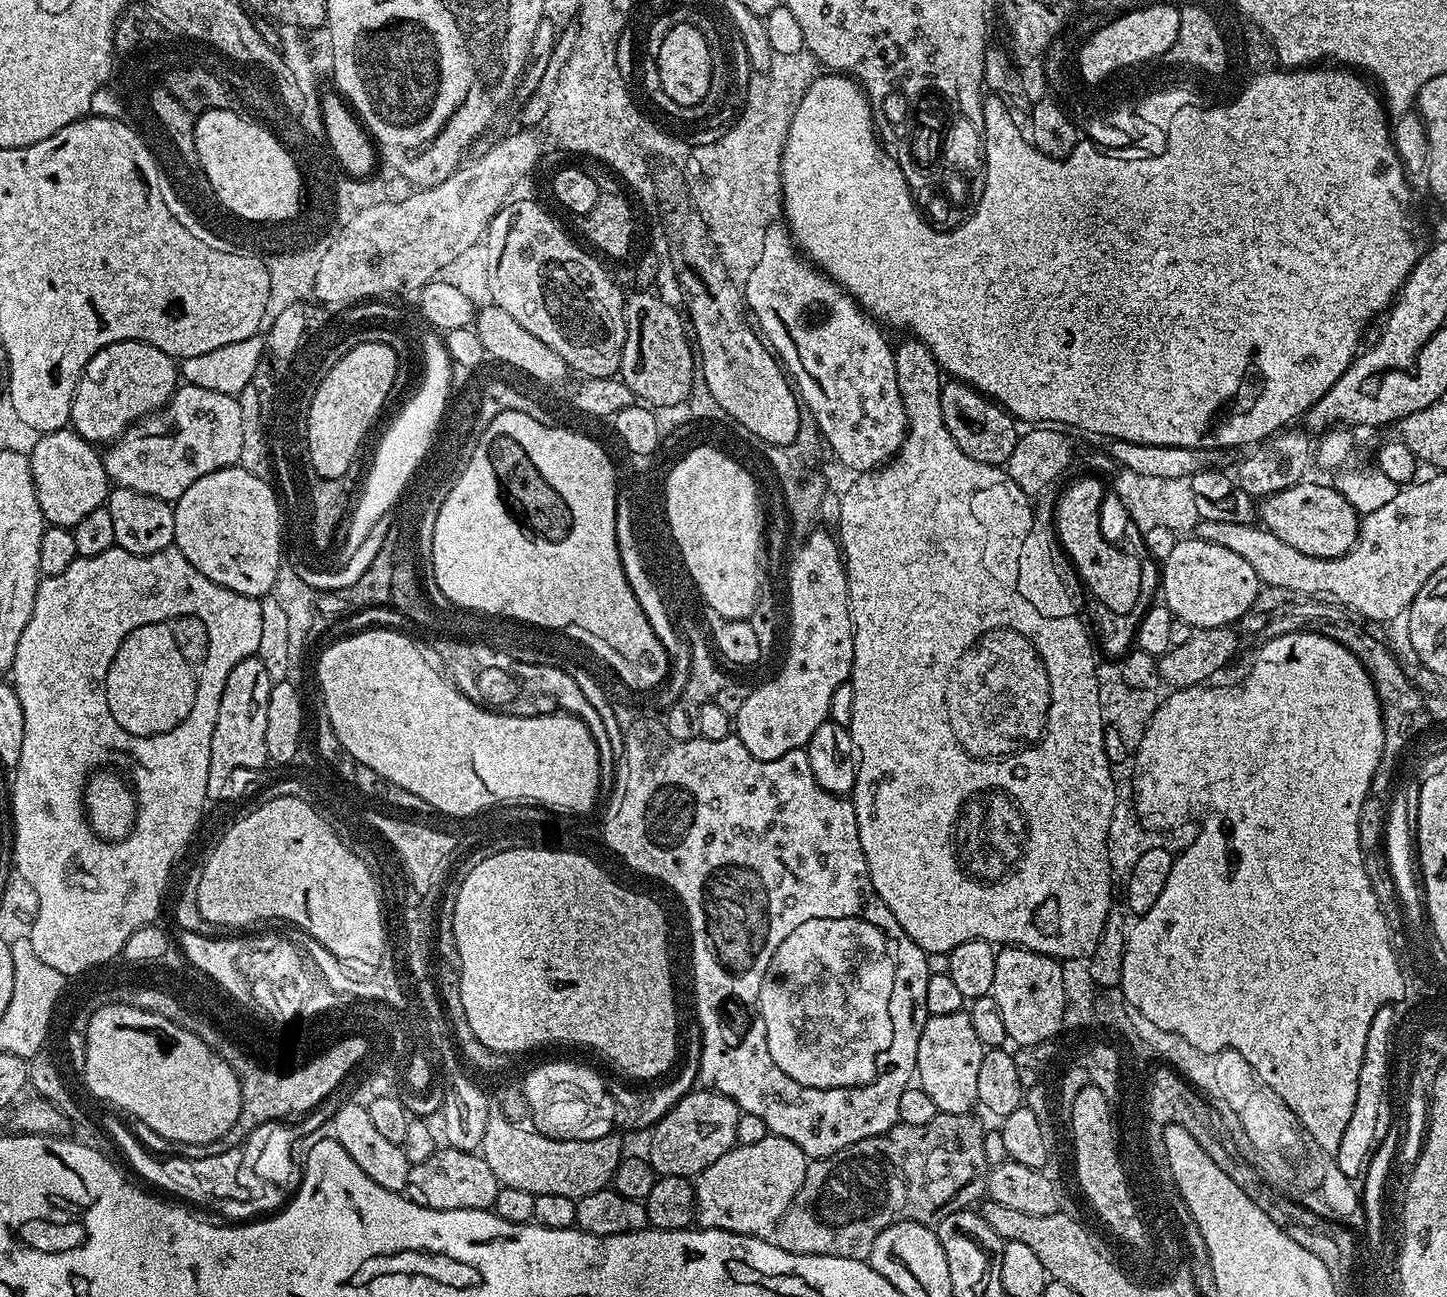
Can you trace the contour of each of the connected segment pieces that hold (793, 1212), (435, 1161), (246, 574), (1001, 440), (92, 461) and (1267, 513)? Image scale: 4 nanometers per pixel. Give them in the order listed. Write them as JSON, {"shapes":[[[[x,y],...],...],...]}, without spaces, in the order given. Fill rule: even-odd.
{"shapes":[[[[941,1112],[934,1118],[930,1118],[930,1122],[926,1122],[926,1126],[910,1126],[909,1124],[897,1122],[893,1124],[892,1129],[885,1135],[862,1138],[858,1142],[854,1142],[850,1146],[846,1146],[829,1156],[809,1159],[806,1178],[802,1178],[802,1186],[798,1190],[798,1194],[794,1194],[794,1202],[790,1202],[786,1214],[782,1214],[782,1218],[776,1224],[774,1243],[782,1250],[790,1250],[790,1254],[837,1256],[838,1258],[867,1261],[870,1250],[874,1246],[874,1238],[878,1238],[878,1234],[882,1230],[886,1230],[886,1226],[897,1224],[903,1220],[913,1220],[919,1224],[932,1226],[939,1221],[945,1210],[951,1209],[953,1206],[960,1210],[967,1209],[971,1205],[968,1204],[971,1200],[977,1199],[976,1201],[979,1201],[985,1195],[986,1173],[990,1168],[986,1158],[986,1150],[984,1149],[985,1129],[983,1127],[980,1128],[979,1122],[974,1117],[975,1115],[972,1114],[955,1116],[954,1114]]],[[[449,1146],[437,1147],[426,1162],[412,1165],[406,1195],[418,1206],[434,1210],[488,1210],[501,1188],[500,1179],[486,1166],[483,1155]]],[[[247,467],[219,468],[206,474],[190,486],[174,502],[174,546],[206,578],[218,582],[223,588],[234,590],[243,596],[263,598],[272,591],[276,575],[282,563],[280,557],[281,501],[278,492],[267,484],[264,476],[250,474]]],[[[952,378],[940,389],[940,405],[946,430],[950,430],[950,438],[954,438],[958,450],[962,450],[966,458],[974,458],[974,462],[983,464],[1007,465],[1018,439],[1018,424],[999,404],[970,385]]],[[[71,427],[43,433],[32,448],[28,466],[32,471],[36,502],[49,525],[70,530],[82,522],[90,510],[101,507],[108,499],[110,481],[104,473],[101,453]]],[[[1308,483],[1295,484],[1290,486],[1290,490],[1282,490],[1267,497],[1258,512],[1263,527],[1282,538],[1286,546],[1302,550],[1302,554],[1310,554],[1322,560],[1346,555],[1360,536],[1361,517],[1335,487]]]]}

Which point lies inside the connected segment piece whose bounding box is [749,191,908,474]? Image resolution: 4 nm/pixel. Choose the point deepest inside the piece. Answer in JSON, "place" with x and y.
{"place":[847,373]}

